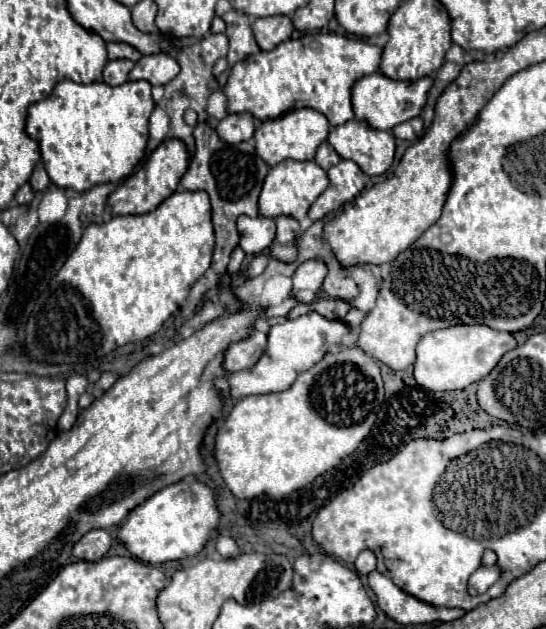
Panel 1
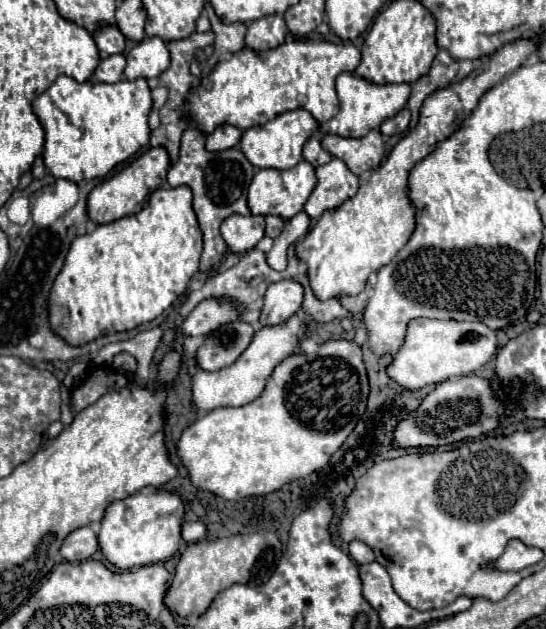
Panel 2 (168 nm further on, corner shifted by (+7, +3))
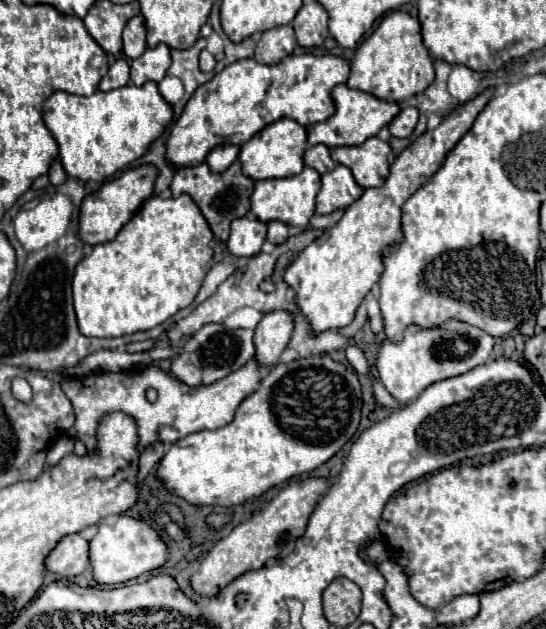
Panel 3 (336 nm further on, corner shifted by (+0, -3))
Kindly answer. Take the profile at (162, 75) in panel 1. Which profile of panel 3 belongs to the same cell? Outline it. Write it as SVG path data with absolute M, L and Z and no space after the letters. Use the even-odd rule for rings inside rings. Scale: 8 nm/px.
M158 44L154 48L146 48L146 52L130 62L130 80L136 86L142 86L144 82L160 82L166 76L166 70L170 68L170 48L166 44Z

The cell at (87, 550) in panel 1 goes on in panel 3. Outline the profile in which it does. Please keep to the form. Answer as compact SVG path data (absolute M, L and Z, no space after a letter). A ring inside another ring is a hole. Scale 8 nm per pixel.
M80 534L64 536L50 552L46 568L62 578L74 578L90 568L90 542Z

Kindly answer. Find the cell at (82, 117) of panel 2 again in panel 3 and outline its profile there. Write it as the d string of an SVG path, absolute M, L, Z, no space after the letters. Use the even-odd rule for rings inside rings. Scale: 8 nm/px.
M154 82L122 86L110 92L96 90L92 96L54 92L42 108L44 122L58 142L60 162L68 176L82 182L104 182L118 170L142 158L172 122L172 108L162 100Z

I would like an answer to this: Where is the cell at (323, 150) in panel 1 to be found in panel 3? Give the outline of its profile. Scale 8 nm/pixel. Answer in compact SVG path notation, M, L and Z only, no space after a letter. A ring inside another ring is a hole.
M316 144L316 146L308 146L304 152L304 164L314 168L320 174L332 172L336 168L336 162L330 158L330 150L324 144Z

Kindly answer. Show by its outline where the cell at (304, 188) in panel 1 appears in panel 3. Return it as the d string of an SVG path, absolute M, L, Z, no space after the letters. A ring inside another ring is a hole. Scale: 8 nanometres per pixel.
M304 168L300 174L290 178L258 180L254 184L254 194L252 194L252 214L262 222L280 220L294 228L306 228L308 220L314 214L314 202L318 192L320 192L320 174L314 172L314 168Z

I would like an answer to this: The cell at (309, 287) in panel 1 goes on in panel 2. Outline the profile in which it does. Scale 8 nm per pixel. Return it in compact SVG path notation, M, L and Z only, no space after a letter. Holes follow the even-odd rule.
M281 280L271 284L263 296L263 308L259 316L261 326L285 324L299 312L303 302L303 288L295 280Z

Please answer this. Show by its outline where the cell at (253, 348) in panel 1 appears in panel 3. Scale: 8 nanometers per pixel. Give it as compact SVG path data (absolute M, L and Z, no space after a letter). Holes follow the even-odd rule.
M206 324L202 326L194 336L190 336L182 348L182 352L178 354L176 360L172 360L172 368L170 372L182 380L188 386L202 386L202 384L214 384L218 380L222 380L224 376L228 376L230 372L238 370L240 366L244 366L250 358L254 356L254 330L230 330L224 324Z

